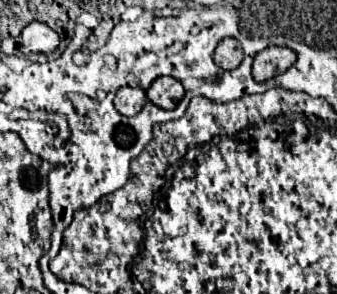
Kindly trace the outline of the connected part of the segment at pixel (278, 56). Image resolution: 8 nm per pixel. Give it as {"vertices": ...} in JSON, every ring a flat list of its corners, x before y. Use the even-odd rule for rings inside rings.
{"vertices":[[269,46,265,50,261,50,255,56,253,62,253,78,257,82,265,82,281,72,285,72,289,66,293,66,297,60,295,50,285,48,285,46]]}

